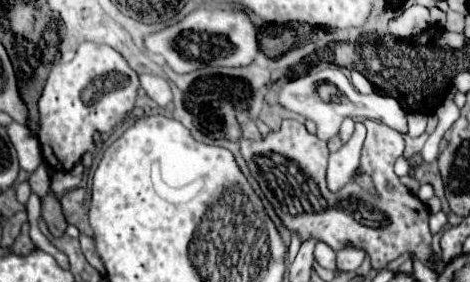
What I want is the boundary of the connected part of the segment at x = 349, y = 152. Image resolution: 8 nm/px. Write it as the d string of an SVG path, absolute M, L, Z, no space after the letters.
M357 123L355 133L351 139L337 151L329 155L329 165L327 165L327 189L331 193L341 191L353 177L357 165L359 165L359 155L361 155L361 145L365 141L365 125Z

